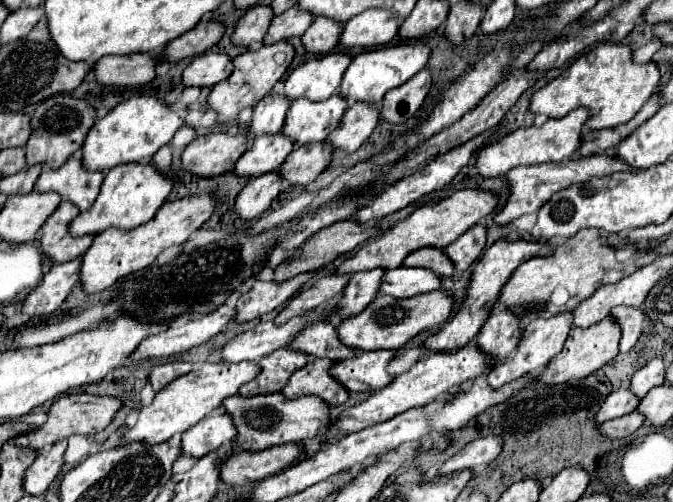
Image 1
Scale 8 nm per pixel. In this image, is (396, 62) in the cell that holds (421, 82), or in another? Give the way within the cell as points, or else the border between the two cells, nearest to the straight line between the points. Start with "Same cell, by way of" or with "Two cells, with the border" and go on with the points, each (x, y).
Two cells, with the border (380, 105), (389, 90), (401, 86), (401, 84), (410, 80), (417, 72), (420, 72), (427, 66)

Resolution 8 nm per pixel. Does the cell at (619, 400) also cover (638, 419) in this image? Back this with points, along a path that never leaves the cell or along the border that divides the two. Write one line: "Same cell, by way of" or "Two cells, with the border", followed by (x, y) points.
Two cells, with the border (600, 425), (603, 424), (603, 422), (608, 422), (609, 420), (614, 420), (615, 418), (620, 418), (621, 416), (626, 416), (627, 414), (637, 411)

